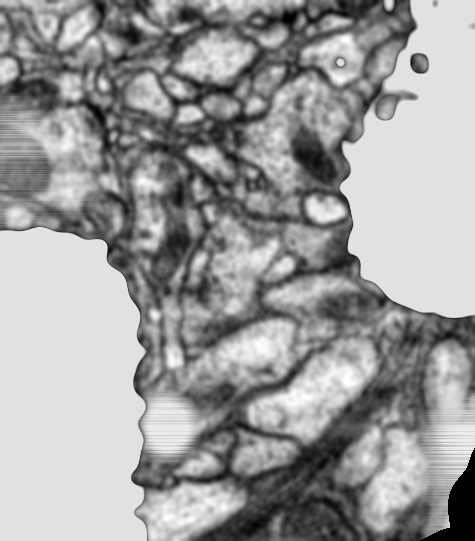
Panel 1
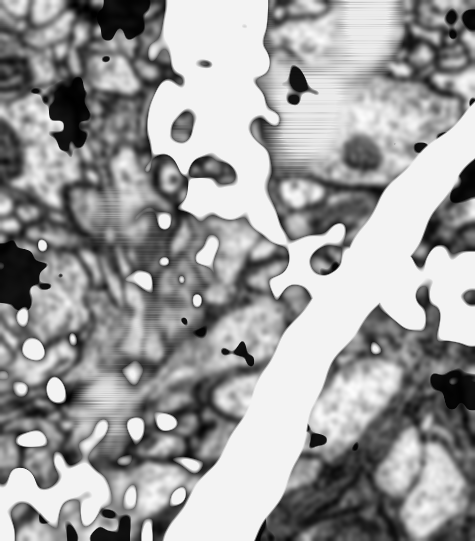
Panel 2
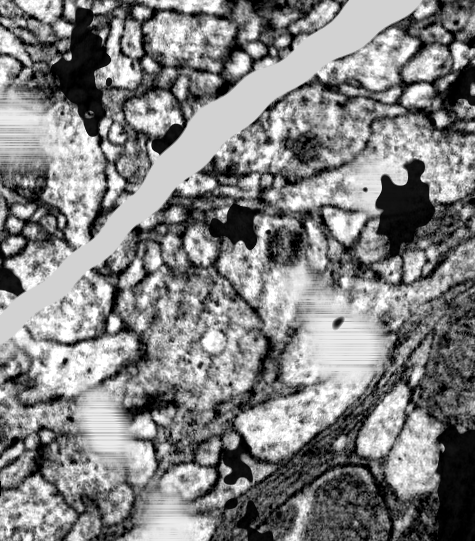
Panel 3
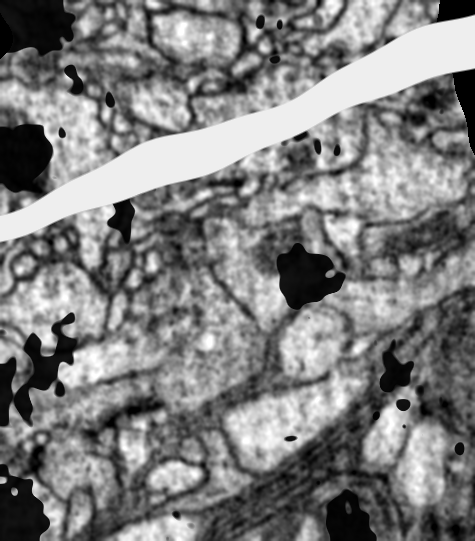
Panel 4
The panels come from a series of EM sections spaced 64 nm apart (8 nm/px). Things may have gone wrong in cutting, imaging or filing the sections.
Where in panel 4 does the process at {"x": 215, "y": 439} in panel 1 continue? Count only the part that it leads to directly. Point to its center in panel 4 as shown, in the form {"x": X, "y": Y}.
{"x": 191, "y": 450}

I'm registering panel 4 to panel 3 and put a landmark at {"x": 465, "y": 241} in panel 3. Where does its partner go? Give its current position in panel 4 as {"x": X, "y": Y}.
{"x": 459, "y": 251}

